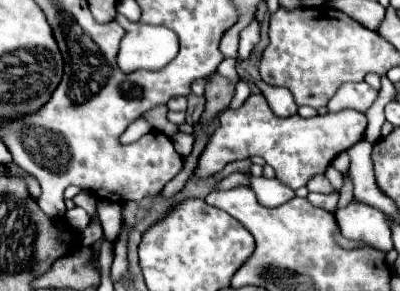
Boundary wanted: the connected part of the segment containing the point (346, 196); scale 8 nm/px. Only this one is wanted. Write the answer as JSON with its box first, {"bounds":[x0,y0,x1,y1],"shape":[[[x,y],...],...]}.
{"bounds":[339,171,353,207],"shape":[[[345,171],[343,173],[343,177],[345,177],[345,183],[343,183],[343,187],[341,187],[341,199],[339,199],[339,207],[345,207],[347,203],[351,203],[353,201],[353,189],[351,189],[351,177],[349,177],[349,171]]]}

